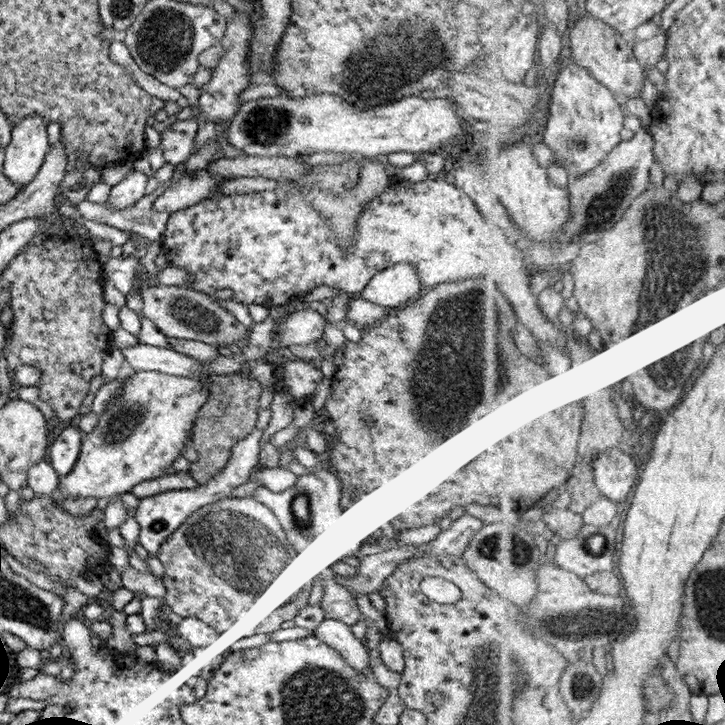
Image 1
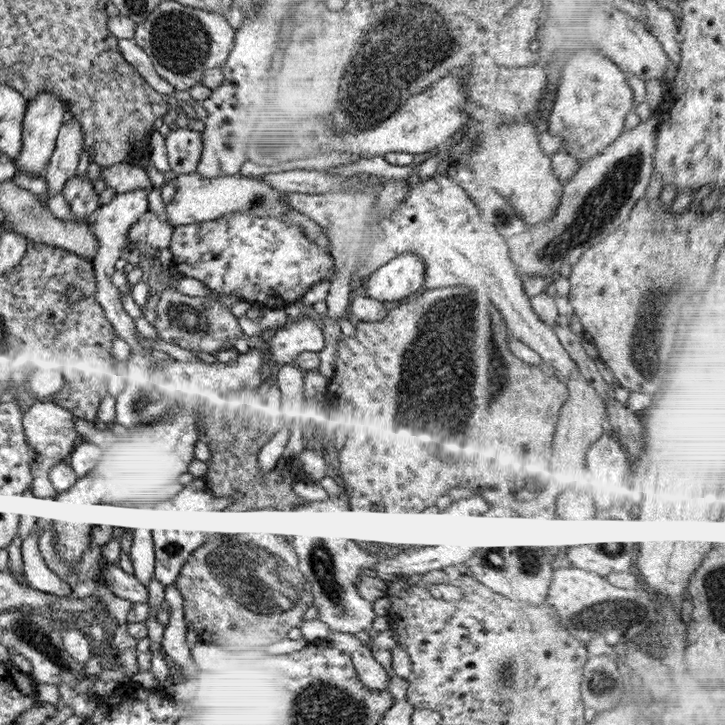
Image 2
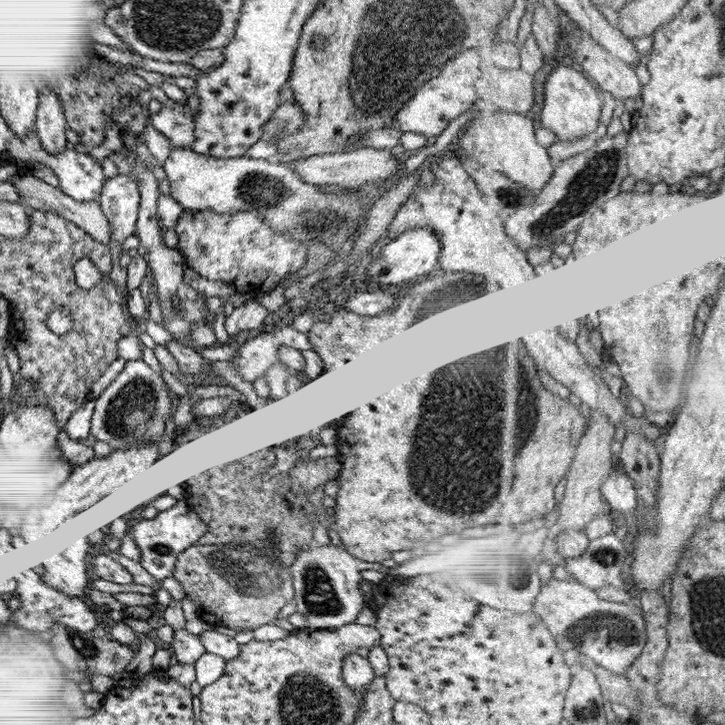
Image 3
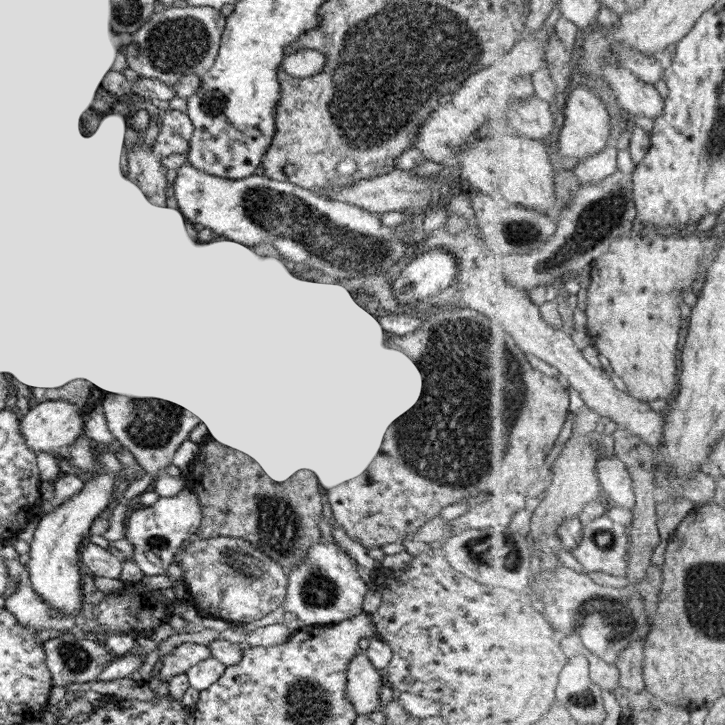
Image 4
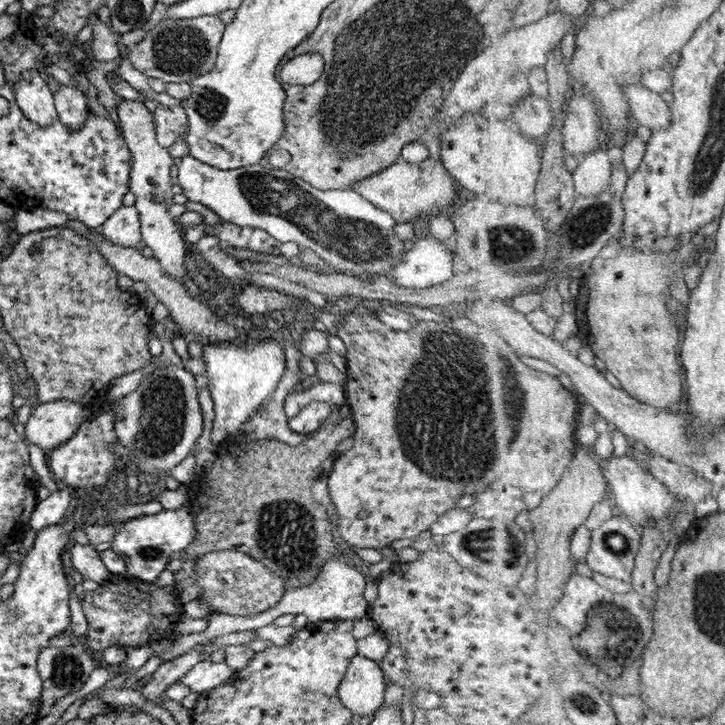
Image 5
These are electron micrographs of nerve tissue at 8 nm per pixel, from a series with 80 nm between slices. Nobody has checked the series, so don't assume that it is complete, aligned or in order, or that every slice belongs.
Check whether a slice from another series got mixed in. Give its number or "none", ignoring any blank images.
none

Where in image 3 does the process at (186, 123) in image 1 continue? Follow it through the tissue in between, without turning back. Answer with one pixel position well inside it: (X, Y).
(174, 121)

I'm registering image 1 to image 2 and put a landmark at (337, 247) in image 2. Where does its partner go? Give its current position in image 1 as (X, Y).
(336, 245)

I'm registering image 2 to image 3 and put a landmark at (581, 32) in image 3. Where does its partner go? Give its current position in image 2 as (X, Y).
(607, 17)

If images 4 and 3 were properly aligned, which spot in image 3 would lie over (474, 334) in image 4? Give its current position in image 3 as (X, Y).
(489, 357)

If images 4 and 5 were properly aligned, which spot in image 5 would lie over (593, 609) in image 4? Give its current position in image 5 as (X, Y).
(597, 612)

